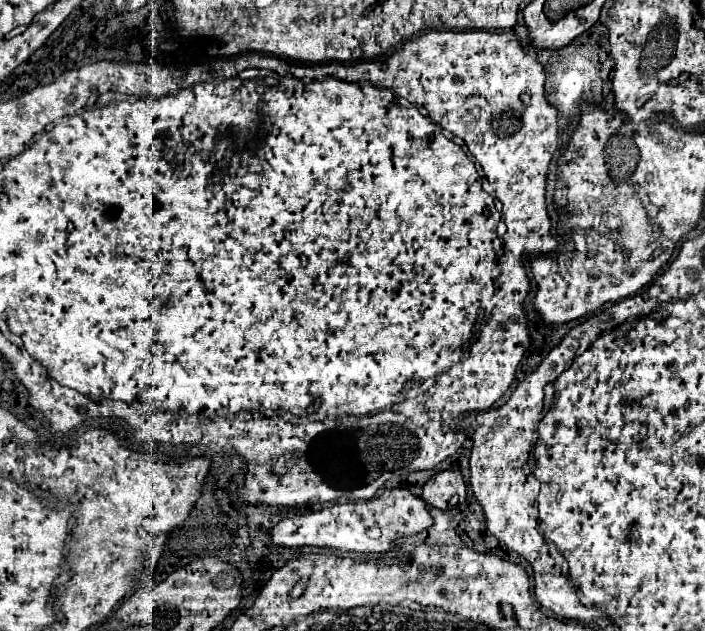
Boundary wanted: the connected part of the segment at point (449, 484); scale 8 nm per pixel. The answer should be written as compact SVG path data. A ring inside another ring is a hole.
M458 470L436 472L422 486L422 500L434 508L440 508L440 510L448 508L448 502L454 494L458 494L460 498L466 496L466 484Z

